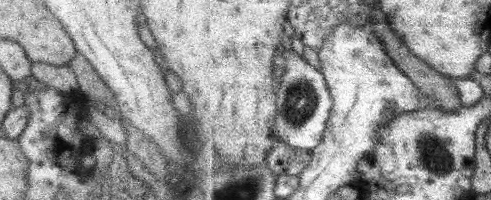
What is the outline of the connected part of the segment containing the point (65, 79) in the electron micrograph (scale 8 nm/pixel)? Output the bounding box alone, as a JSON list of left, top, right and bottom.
[29,62,78,94]

